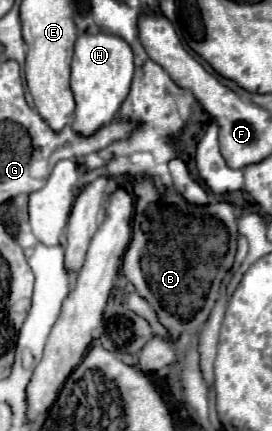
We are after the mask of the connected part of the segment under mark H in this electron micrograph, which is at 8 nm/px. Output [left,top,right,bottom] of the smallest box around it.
[71,30,133,136]

